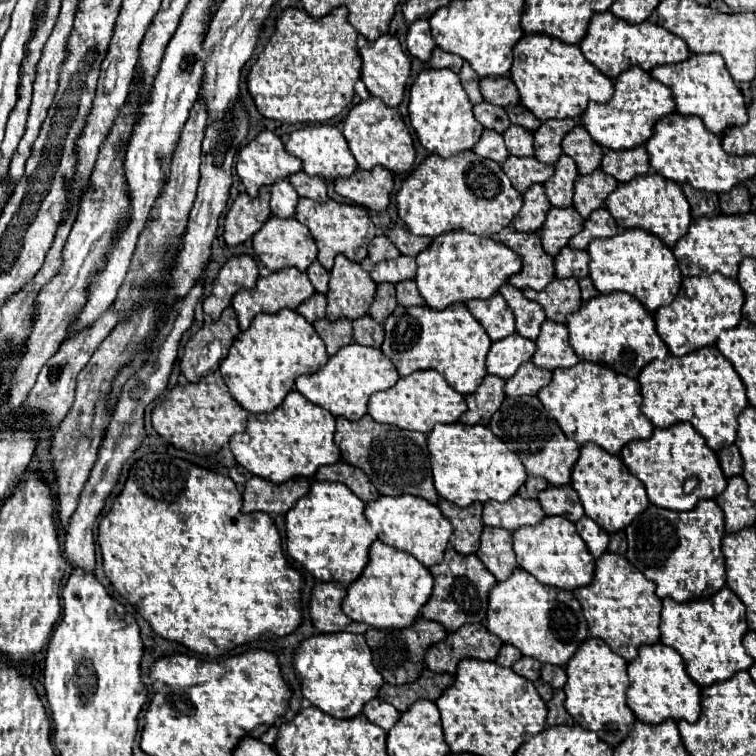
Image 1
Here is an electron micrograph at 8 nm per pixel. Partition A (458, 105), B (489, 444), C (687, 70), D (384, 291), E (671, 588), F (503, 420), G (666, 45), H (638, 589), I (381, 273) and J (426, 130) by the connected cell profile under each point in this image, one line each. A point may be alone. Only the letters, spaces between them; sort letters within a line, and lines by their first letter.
A J
B
C
D
E
F
G
H
I

